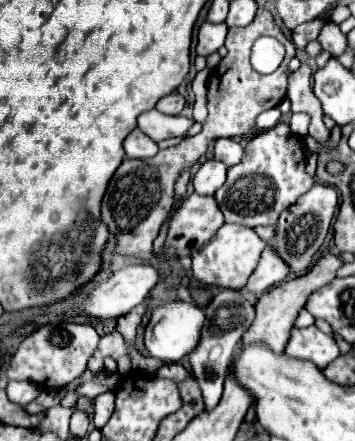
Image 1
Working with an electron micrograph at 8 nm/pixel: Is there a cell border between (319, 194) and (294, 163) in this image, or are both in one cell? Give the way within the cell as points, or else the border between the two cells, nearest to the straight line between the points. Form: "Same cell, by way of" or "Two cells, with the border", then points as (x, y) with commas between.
Two cells, with the border (275, 226), (280, 215), (288, 207), (295, 205), (296, 201), (304, 193), (307, 193), (316, 181)

